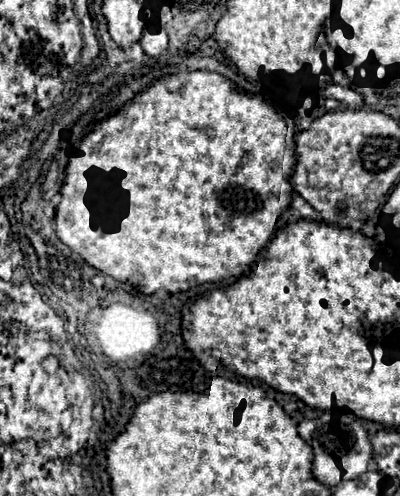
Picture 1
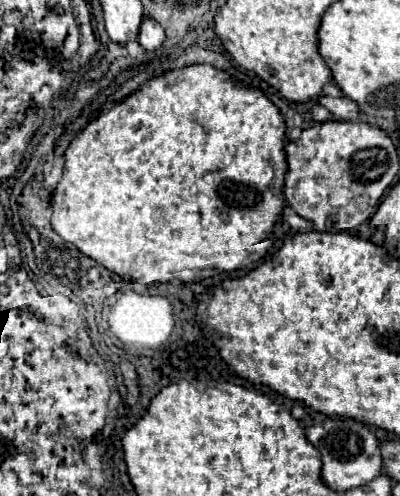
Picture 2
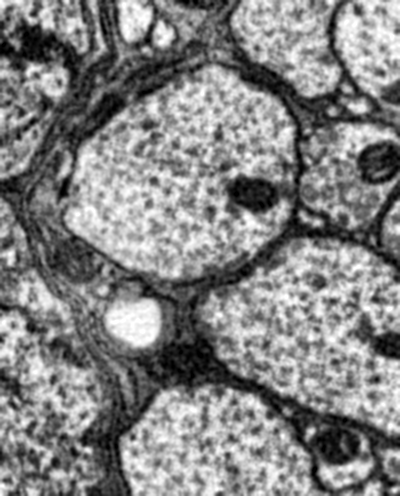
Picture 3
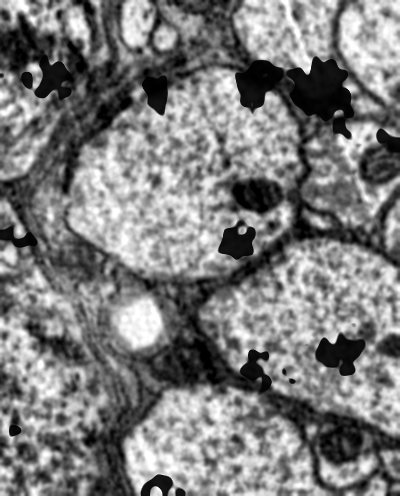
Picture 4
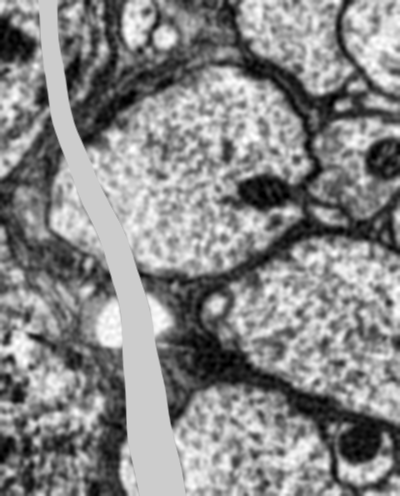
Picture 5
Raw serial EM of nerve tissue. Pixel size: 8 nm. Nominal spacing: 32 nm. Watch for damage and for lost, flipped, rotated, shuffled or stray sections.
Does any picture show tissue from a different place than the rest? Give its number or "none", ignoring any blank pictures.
none

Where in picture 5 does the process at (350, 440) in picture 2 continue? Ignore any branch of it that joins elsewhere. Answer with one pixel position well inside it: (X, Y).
(365, 456)

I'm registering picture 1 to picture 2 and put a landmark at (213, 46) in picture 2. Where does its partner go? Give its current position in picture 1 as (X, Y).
(218, 53)

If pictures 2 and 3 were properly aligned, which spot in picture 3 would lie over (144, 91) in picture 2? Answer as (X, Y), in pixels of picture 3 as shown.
(153, 89)

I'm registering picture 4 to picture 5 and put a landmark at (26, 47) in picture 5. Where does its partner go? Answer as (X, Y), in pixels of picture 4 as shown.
(45, 47)

